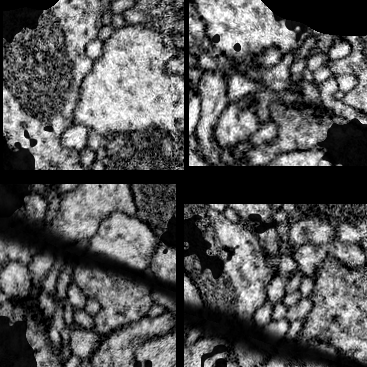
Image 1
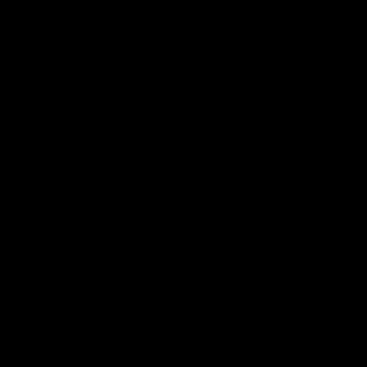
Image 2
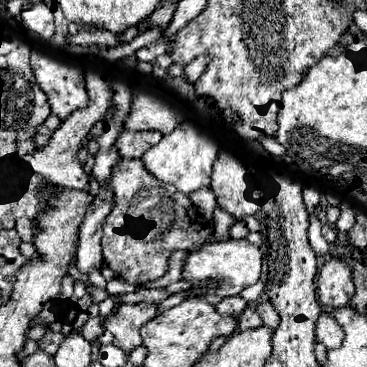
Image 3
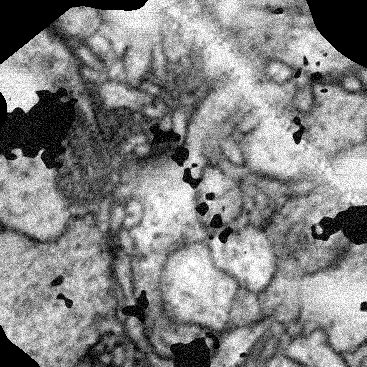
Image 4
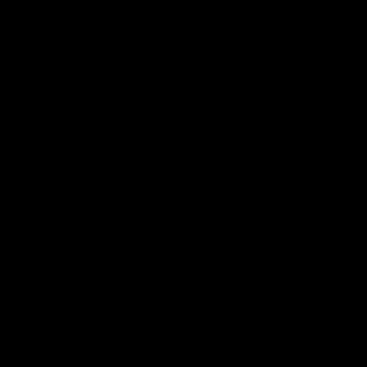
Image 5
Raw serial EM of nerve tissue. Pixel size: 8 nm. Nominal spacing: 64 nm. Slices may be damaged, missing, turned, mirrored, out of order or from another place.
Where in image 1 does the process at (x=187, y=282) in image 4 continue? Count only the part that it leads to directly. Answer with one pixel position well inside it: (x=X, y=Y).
(x=92, y=202)

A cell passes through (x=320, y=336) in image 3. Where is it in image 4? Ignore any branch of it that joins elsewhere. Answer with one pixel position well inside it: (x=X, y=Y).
(x=226, y=10)

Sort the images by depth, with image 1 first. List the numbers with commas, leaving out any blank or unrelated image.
1, 3, 4

